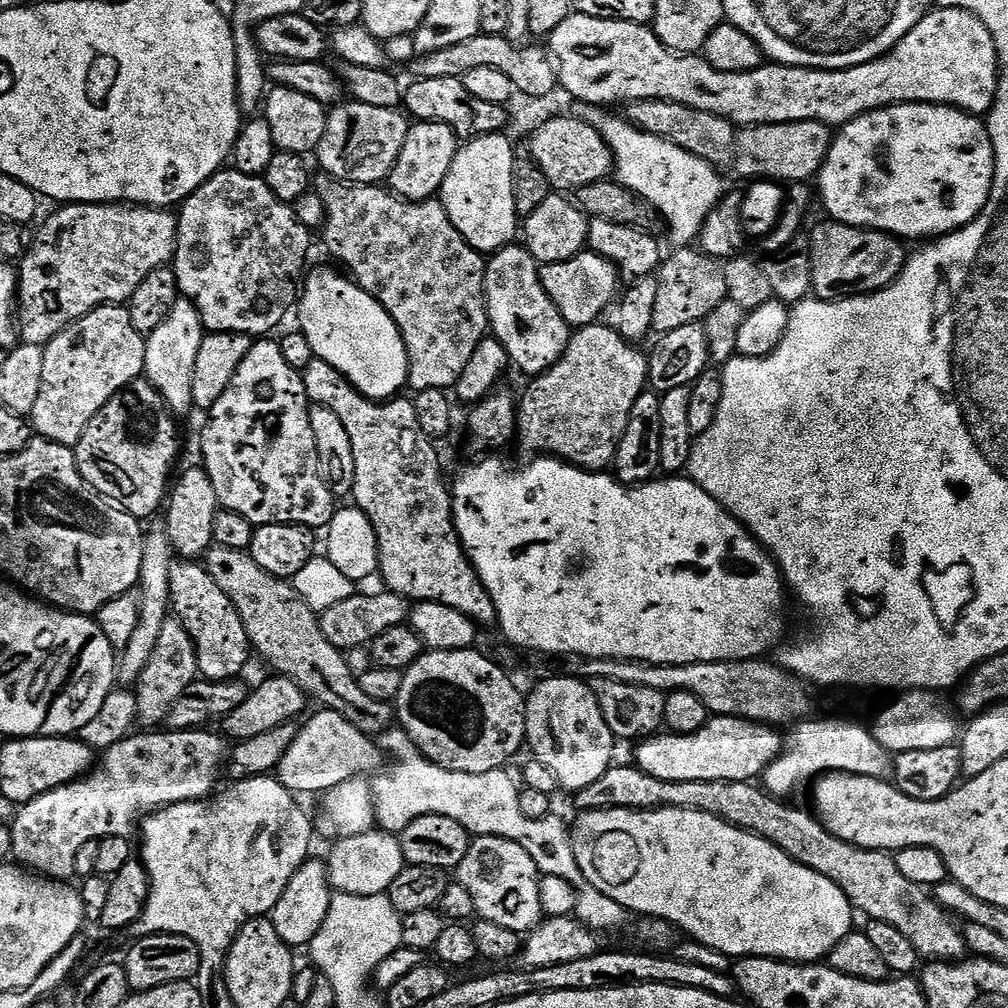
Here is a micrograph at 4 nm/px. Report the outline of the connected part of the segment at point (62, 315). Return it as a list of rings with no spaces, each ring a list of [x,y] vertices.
[[[68,202],[57,208],[60,209],[41,226],[40,232],[38,228],[32,241],[32,247],[24,253],[18,264],[18,336],[26,344],[47,346],[64,328],[68,328],[86,314],[90,314],[95,308],[102,308],[106,304],[123,305],[134,294],[134,290],[138,290],[138,286],[142,282],[142,278],[146,278],[146,274],[171,265],[176,255],[177,217],[171,211],[147,206],[129,206],[124,202],[119,204],[74,204]]]

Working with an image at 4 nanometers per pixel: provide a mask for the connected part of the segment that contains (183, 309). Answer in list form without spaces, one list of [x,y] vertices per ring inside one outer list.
[[[181,298],[174,302],[174,310],[166,314],[166,322],[162,322],[162,326],[158,326],[158,330],[154,330],[146,338],[144,376],[160,391],[169,408],[180,418],[194,408],[194,361],[198,358],[198,350],[202,350],[205,335],[206,329],[198,310],[190,301]]]

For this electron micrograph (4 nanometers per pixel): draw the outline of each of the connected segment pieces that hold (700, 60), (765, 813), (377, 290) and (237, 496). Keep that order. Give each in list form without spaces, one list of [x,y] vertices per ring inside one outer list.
[[[937,7],[929,11],[928,15],[922,17],[902,38],[897,42],[895,48],[891,48],[885,56],[880,56],[877,60],[872,60],[862,66],[853,68],[792,68],[789,64],[777,64],[775,62],[765,63],[763,66],[750,70],[749,72],[719,72],[710,66],[710,62],[705,60],[700,54],[681,54],[672,52],[662,41],[658,39],[655,31],[651,27],[626,22],[625,20],[603,20],[593,16],[581,16],[573,14],[554,30],[550,37],[550,55],[558,69],[558,84],[561,89],[565,88],[570,95],[576,100],[582,100],[586,106],[612,106],[619,100],[631,102],[634,100],[665,100],[666,102],[678,102],[682,106],[690,106],[694,110],[706,110],[710,114],[718,114],[726,118],[731,124],[737,126],[751,126],[753,124],[785,124],[786,122],[802,122],[803,120],[817,120],[829,126],[843,126],[848,124],[854,118],[864,116],[872,112],[875,108],[890,108],[894,104],[946,104],[949,108],[959,108],[962,112],[971,112],[973,114],[987,114],[992,109],[992,103],[996,101],[996,86],[1000,82],[1000,59],[996,56],[996,47],[994,38],[990,30],[974,14],[970,14],[965,8],[942,8]]]
[[[613,766],[606,774],[602,774],[602,778],[598,778],[598,782],[590,782],[575,793],[574,800],[578,806],[577,809],[586,812],[597,812],[600,808],[638,808],[641,812],[651,812],[654,808],[681,808],[714,814],[714,818],[722,818],[728,824],[733,824],[735,828],[744,828],[756,836],[766,838],[771,844],[782,849],[791,860],[797,860],[802,866],[830,878],[830,882],[834,882],[844,891],[857,913],[865,912],[868,920],[890,922],[892,926],[902,930],[902,934],[906,934],[906,938],[914,942],[917,952],[925,961],[956,962],[965,955],[966,943],[961,925],[959,923],[956,925],[952,921],[955,919],[936,901],[935,895],[929,889],[910,882],[910,878],[902,875],[902,870],[898,870],[896,865],[895,855],[869,848],[859,848],[856,844],[846,842],[827,832],[824,825],[811,811],[808,813],[800,808],[791,808],[788,802],[773,796],[763,787],[755,788],[756,786],[755,783],[746,780],[742,782],[664,782],[662,778],[654,778],[635,766],[629,766],[629,768]]]
[[[320,174],[315,177],[314,191],[320,196],[320,200],[324,204],[326,219],[322,225],[322,233],[324,232],[324,244],[349,268],[351,279],[355,280],[360,287],[365,288],[375,300],[380,301],[380,305],[390,314],[390,318],[394,318],[394,322],[398,326],[398,330],[404,339],[406,346],[406,354],[408,355],[408,383],[407,387],[413,393],[422,390],[445,390],[451,389],[460,381],[462,370],[466,370],[466,362],[470,362],[470,358],[474,357],[474,352],[478,350],[479,344],[489,335],[490,325],[488,322],[488,303],[484,300],[484,270],[486,260],[481,253],[473,250],[468,243],[462,238],[462,234],[458,234],[458,230],[454,226],[454,222],[450,222],[450,218],[446,214],[443,204],[439,199],[431,200],[401,200],[395,192],[384,186],[375,184],[345,184],[341,181],[332,179],[327,174]]]
[[[260,338],[253,343],[246,358],[242,358],[242,366],[238,366],[234,378],[230,378],[230,386],[226,386],[226,394],[222,394],[222,398],[218,398],[218,402],[214,402],[214,406],[207,409],[206,416],[208,416],[208,421],[205,422],[204,433],[200,436],[200,448],[204,451],[202,466],[210,474],[210,482],[214,482],[216,499],[221,509],[242,514],[242,518],[249,520],[253,526],[303,524],[306,528],[320,530],[332,521],[332,516],[338,511],[338,500],[320,476],[318,446],[314,442],[314,430],[310,426],[310,401],[304,389],[304,377],[297,369],[290,366],[290,362],[286,362],[286,358],[282,358],[282,350],[275,339]]]

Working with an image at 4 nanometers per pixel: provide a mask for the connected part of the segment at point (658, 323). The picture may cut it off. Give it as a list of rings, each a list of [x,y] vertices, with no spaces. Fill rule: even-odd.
[[[689,246],[673,251],[673,256],[669,260],[667,257],[658,269],[658,296],[655,299],[652,324],[657,333],[678,330],[678,326],[699,324],[710,314],[710,310],[714,310],[714,306],[718,306],[718,302],[728,299],[724,264],[696,250]]]

